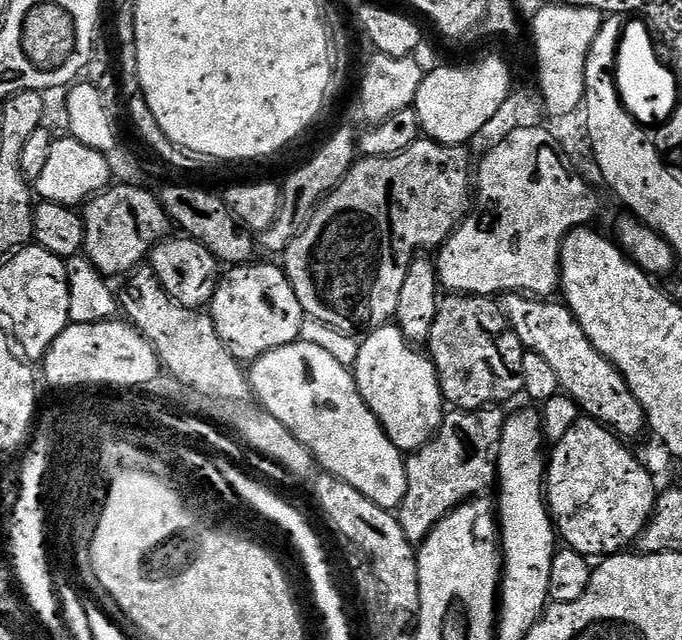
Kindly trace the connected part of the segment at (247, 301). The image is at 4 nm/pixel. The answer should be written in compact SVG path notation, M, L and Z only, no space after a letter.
M249 262L231 269L216 289L210 305L210 315L222 342L230 354L241 362L251 362L270 350L278 350L300 340L305 322L302 302L294 294L283 267L276 264Z

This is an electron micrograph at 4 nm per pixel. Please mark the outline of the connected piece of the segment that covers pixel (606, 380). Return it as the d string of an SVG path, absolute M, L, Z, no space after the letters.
M510 292L503 297L502 307L508 321L512 323L514 334L518 334L518 338L524 343L525 349L540 355L558 373L558 382L563 395L574 401L577 409L587 419L596 420L599 424L603 424L605 428L612 429L621 438L636 436L640 431L645 431L644 411L638 402L638 398L634 398L626 378L622 378L619 370L605 356L598 354L598 350L594 350L590 338L586 338L578 318L568 309L567 304L563 302L555 304L554 301L555 299L552 298L537 298L523 292Z

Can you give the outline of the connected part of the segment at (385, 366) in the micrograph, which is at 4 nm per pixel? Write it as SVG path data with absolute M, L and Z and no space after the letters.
M395 326L374 328L365 336L368 337L363 337L358 362L354 369L356 385L366 406L370 406L370 410L383 426L390 442L394 442L394 446L399 448L401 453L411 454L435 436L440 425L444 423L446 415L446 401L440 392L440 379L436 376L432 357L421 351L419 347L410 344L404 336L404 331Z

